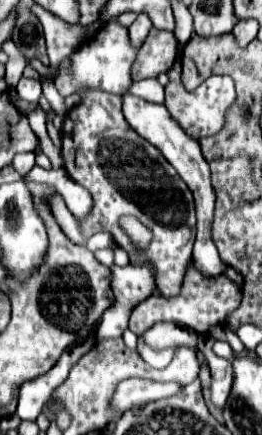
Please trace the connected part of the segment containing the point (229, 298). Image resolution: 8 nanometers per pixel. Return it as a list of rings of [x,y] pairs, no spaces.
[[[194,262],[188,264],[188,270],[184,274],[184,280],[180,284],[180,292],[172,298],[152,294],[150,298],[142,300],[134,306],[130,314],[128,328],[134,334],[142,334],[142,330],[148,330],[154,322],[174,322],[188,330],[194,330],[198,334],[208,334],[216,324],[224,324],[226,318],[240,306],[242,300],[242,288],[234,280],[230,280],[226,274],[218,276],[204,276],[200,270],[196,270]]]

